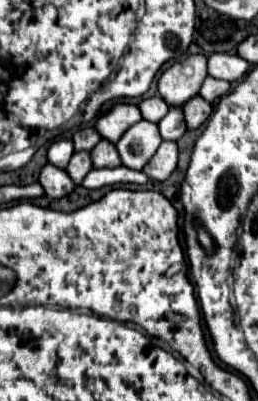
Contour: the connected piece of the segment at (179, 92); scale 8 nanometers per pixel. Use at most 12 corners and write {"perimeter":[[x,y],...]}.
{"perimeter":[[190,54],[166,68],[158,94],[184,106],[208,76],[208,58]]}

